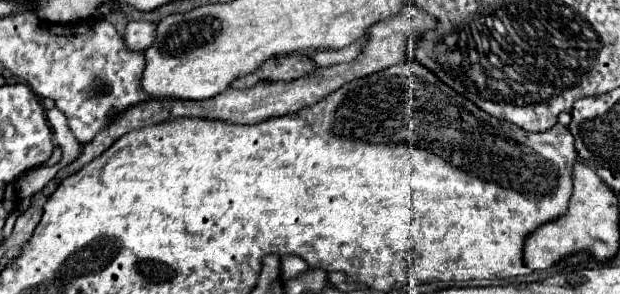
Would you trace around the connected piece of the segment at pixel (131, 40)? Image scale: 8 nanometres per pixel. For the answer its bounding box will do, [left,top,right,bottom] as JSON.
[123,22,155,50]

